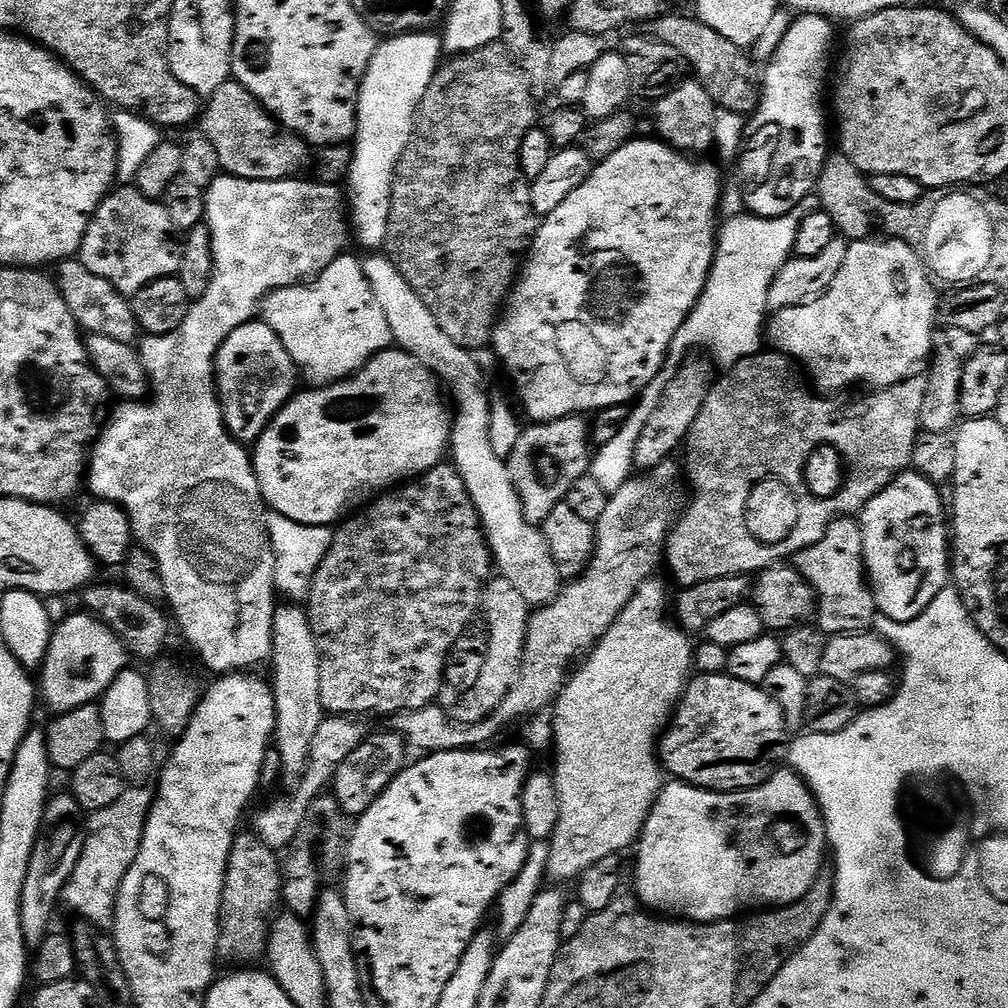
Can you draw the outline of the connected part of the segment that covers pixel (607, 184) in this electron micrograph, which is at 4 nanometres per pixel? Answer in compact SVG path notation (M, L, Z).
M634 138L634 139L632 139L632 141L631 141L631 142L629 142L629 143L628 143L628 144L627 144L627 145L626 145L626 146L622 146L622 150L618 150L618 151L616 151L616 152L615 152L615 154L610 154L610 158L606 158L606 159L605 159L605 160L601 160L601 161L599 161L599 163L597 163L597 164L596 164L596 165L595 165L595 167L593 167L593 170L592 170L592 173L590 173L590 175L589 175L589 176L588 176L588 177L587 177L587 178L586 178L586 182L582 182L582 186L578 186L578 190L574 190L574 194L570 194L570 198L566 198L566 202L562 202L562 206L558 206L558 210L554 210L554 211L553 211L553 212L551 212L551 214L549 214L549 215L548 215L548 216L546 216L546 217L543 217L543 219L541 219L541 220L540 220L540 221L539 221L539 224L538 224L538 227L537 227L537 230L536 230L536 236L535 236L535 238L533 238L533 240L532 240L532 247L531 247L531 248L529 248L529 249L528 249L528 251L527 251L527 253L526 253L526 259L525 259L525 260L524 260L524 261L523 261L523 264L522 264L522 267L521 267L521 269L520 269L520 271L519 271L519 273L518 273L518 275L517 275L517 278L516 278L516 283L515 283L515 284L513 284L513 285L512 285L512 291L511 291L511 292L509 292L509 294L508 294L508 298L507 298L507 301L506 301L506 303L505 303L505 305L504 305L504 307L503 307L503 309L502 309L502 315L501 315L501 316L500 316L500 317L499 317L499 319L497 319L497 322L496 322L496 326L495 326L495 328L493 328L493 330L492 330L492 342L491 342L491 347L492 347L492 348L493 348L493 349L495 349L495 348L496 348L496 356L497 356L497 358L498 358L498 359L500 359L500 360L501 360L501 362L502 362L502 363L504 363L504 364L505 364L505 366L506 366L506 367L508 367L508 368L509 368L509 370L510 370L510 371L512 371L512 380L513 380L513 382L514 382L514 383L516 383L516 388L517 388L517 390L518 390L518 391L520 391L520 400L521 400L521 402L522 402L522 403L524 403L524 412L525 412L525 413L524 413L524 412L523 412L523 415L524 415L524 416L525 416L525 417L527 417L527 416L526 416L526 415L528 415L528 416L529 416L529 417L528 417L528 418L527 418L527 419L528 419L528 420L529 420L529 421L532 421L532 422L543 422L543 421L545 421L545 420L561 420L561 419L562 419L562 418L566 418L566 417L567 417L567 416L575 416L575 415L577 415L577 414L595 414L595 413L597 413L597 412L600 412L600 411L602 411L602 410L603 410L603 408L613 408L613 407L614 407L614 406L618 406L618 405L619 405L619 404L623 404L623 405L625 405L625 406L628 406L628 405L631 405L631 404L632 404L632 403L633 403L633 401L635 401L635 400L636 400L636 399L637 399L637 397L639 397L639 395L640 395L640 393L641 393L641 392L643 392L643 391L644 391L644 387L646 387L646 385L648 385L648 383L649 383L649 382L650 382L650 381L651 381L651 380L652 380L652 379L654 379L654 378L655 378L655 377L656 377L656 376L657 376L657 375L658 375L658 373L660 373L660 371L662 371L662 370L663 370L663 368L664 368L664 362L665 362L665 360L667 360L667 359L669 359L669 356L670 356L670 349L671 349L671 348L672 348L672 339L673 339L673 338L674 338L674 334L678 334L678 330L679 330L679 329L680 329L680 327L681 327L681 326L682 326L682 322L686 322L686 318L687 318L687 317L688 317L688 316L689 316L689 314L691 314L691 312L692 312L692 308L693 308L693 306L695 306L695 304L696 304L696 303L697 303L697 302L698 302L698 298L699 298L699 297L700 297L700 295L701 295L701 294L702 294L702 290L703 290L703 289L704 289L704 287L705 287L705 286L706 286L706 282L707 282L707 281L708 281L708 275L709 275L709 274L710 274L710 270L711 270L711 269L712 269L712 259L713 259L713 258L714 258L714 257L715 257L715 256L716 256L716 238L717 238L717 235L718 235L718 219L717 219L717 220L716 220L716 212L717 212L717 216L718 216L718 209L719 209L719 208L720 208L720 198L721 198L721 195L722 195L722 183L721 183L721 184L720 184L720 168L719 168L719 166L720 166L720 167L721 167L721 165L720 165L720 164L719 164L719 163L716 163L716 164L717 164L717 165L716 165L716 164L711 164L711 162L710 162L710 161L708 161L708 158L700 158L700 159L697 159L697 160L700 160L700 161L698 161L698 162L697 162L697 164L695 164L695 162L694 162L694 161L692 161L692 160L695 160L695 159L693 159L693 157L692 157L692 156L691 156L691 155L688 155L688 154L685 154L685 153L682 153L682 152L677 152L677 151L676 151L676 149L674 149L674 148L672 148L672 147L671 147L671 146L669 146L669 144L665 144L665 143L664 143L664 141L663 141L663 140L661 140L661 139L659 139L659 138L651 138L651 139L652 139L652 140L640 140L640 139L641 139L641 138Z

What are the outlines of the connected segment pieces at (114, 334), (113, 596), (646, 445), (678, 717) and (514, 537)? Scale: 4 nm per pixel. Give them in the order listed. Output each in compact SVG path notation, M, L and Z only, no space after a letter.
M61 260L58 264L60 276L58 283L62 298L66 298L66 306L70 306L70 312L74 314L77 324L85 333L94 336L105 336L114 338L118 342L126 342L135 345L141 335L140 323L136 320L136 315L132 309L132 301L124 296L106 278L98 278L98 274L90 274L86 266L79 260Z
M93 583L91 586L83 589L84 604L91 615L101 619L121 640L124 641L129 653L133 657L141 656L142 659L152 662L161 655L160 652L168 644L168 620L170 624L170 616L167 611L160 609L161 605L155 600L147 600L142 594L138 594L133 588L125 586L123 583L117 584L100 584Z
M688 360L677 367L676 377L666 386L666 390L662 390L662 398L658 398L658 410L650 414L638 438L638 446L634 446L634 465L637 469L647 470L658 466L673 455L672 451L679 444L681 447L687 441L694 418L702 414L702 406L714 383L713 365L709 364L704 360Z
M700 674L689 679L672 719L659 737L658 759L665 773L677 781L711 792L741 792L743 788L753 788L766 782L785 763L789 740L786 718L778 702L774 702L774 698L770 698L763 687L738 682L738 678L727 674Z
M387 255L365 256L368 257L362 260L364 273L374 290L378 306L382 306L382 314L386 314L386 322L390 322L390 334L395 347L418 358L418 362L430 369L450 393L454 405L450 460L459 470L462 482L478 510L480 525L488 538L488 549L492 552L499 575L514 582L518 594L526 598L529 606L549 604L560 594L562 573L550 554L550 546L543 531L530 523L522 510L516 484L505 467L505 457L494 454L494 446L490 446L490 414L494 396L488 393L488 380L479 362L472 357L475 355L469 349L458 346L458 342L452 341L446 335L446 330L438 326L438 318L430 314L430 306L418 298L414 286L402 278L398 266L394 266Z

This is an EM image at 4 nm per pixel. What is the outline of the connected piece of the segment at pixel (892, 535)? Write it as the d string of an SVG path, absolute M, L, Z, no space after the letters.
M915 470L904 472L901 476L896 477L890 486L886 486L886 490L882 490L860 513L858 519L860 521L860 529L862 530L862 542L864 543L864 566L868 573L868 583L872 586L872 593L876 599L876 607L879 615L886 620L894 622L910 622L914 618L918 618L925 610L926 606L930 606L930 602L934 602L934 598L938 598L938 594L950 584L950 528L946 523L946 504L940 501L941 489L937 485L932 484L926 477L921 476Z

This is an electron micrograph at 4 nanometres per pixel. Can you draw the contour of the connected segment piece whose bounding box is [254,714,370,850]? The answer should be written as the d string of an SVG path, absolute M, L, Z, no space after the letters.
M325 715L322 726L318 726L318 734L314 736L308 769L295 785L297 788L292 800L280 796L277 800L270 801L256 816L254 831L259 840L266 842L266 846L283 850L292 845L306 818L308 807L331 785L338 766L342 766L342 762L346 762L346 758L350 758L350 754L354 754L354 750L358 750L358 746L362 746L364 739L370 735L369 729L364 729L364 724L363 719L354 716Z

